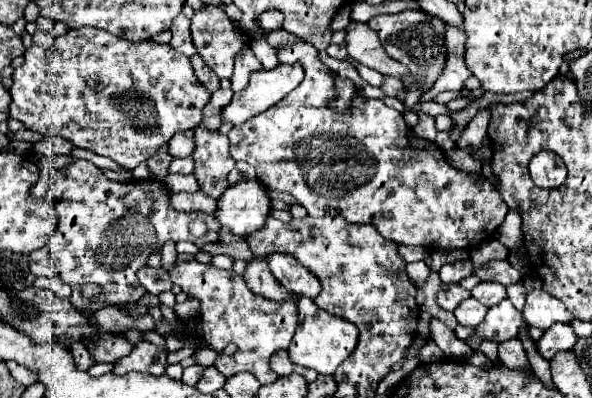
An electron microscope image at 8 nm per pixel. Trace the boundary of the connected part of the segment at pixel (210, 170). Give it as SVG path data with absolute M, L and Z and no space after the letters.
M200 124L200 128L194 128L196 134L196 152L194 162L196 170L194 176L200 182L200 188L218 200L224 194L224 188L228 188L226 176L234 168L234 160L228 152L228 138L220 134L218 130L208 130Z

